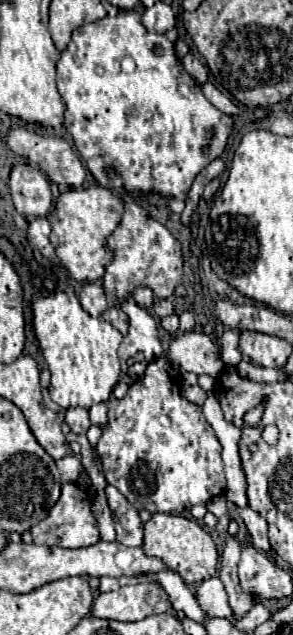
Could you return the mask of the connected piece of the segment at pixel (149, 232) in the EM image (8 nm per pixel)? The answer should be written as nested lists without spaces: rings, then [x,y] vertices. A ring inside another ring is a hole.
[[[125,202],[123,220],[111,234],[109,248],[113,250],[113,262],[105,270],[103,286],[115,298],[129,298],[133,288],[139,284],[153,288],[157,298],[171,298],[175,286],[181,284],[183,256],[179,242],[163,224],[151,220],[147,212],[135,202]]]

